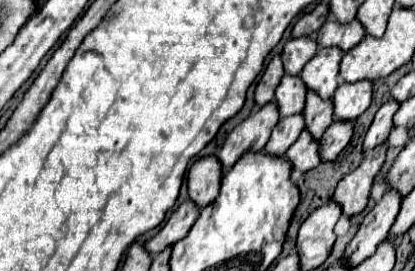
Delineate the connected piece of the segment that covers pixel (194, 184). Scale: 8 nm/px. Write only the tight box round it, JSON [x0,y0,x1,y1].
[188,155,220,207]

